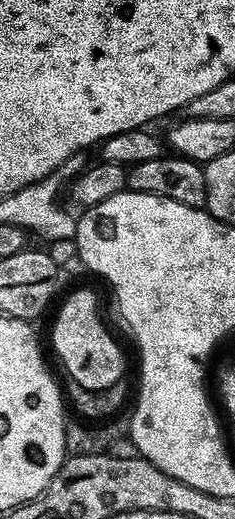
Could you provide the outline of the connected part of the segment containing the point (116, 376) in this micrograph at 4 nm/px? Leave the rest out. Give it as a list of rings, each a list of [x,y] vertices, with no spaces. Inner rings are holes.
[[[74,289],[63,299],[50,329],[50,341],[54,344],[55,355],[66,368],[65,376],[80,383],[80,387],[103,389],[123,380],[126,361],[122,358],[122,349],[117,339],[106,330],[98,314],[98,297],[92,290]]]

